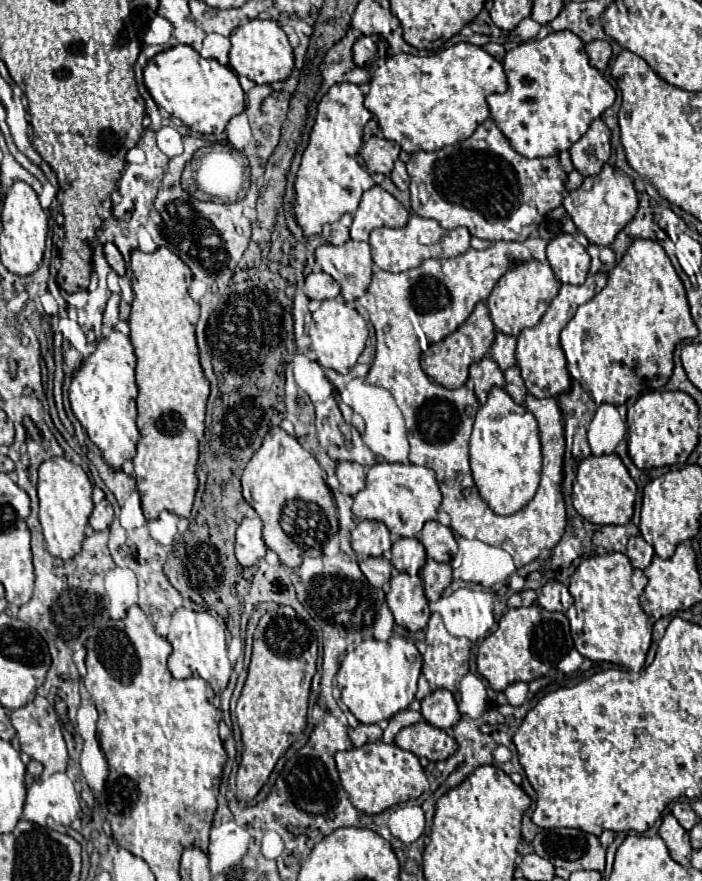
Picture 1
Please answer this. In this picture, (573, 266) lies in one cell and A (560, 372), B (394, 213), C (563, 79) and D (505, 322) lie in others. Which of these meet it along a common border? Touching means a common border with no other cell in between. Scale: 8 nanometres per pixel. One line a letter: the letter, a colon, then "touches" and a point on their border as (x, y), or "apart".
A: touches (575, 284)
B: apart
C: apart
D: touches (554, 272)

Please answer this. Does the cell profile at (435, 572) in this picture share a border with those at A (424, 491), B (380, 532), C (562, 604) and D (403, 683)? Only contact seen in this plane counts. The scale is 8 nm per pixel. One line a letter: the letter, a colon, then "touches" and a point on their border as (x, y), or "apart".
A: apart
B: apart
C: apart
D: apart

